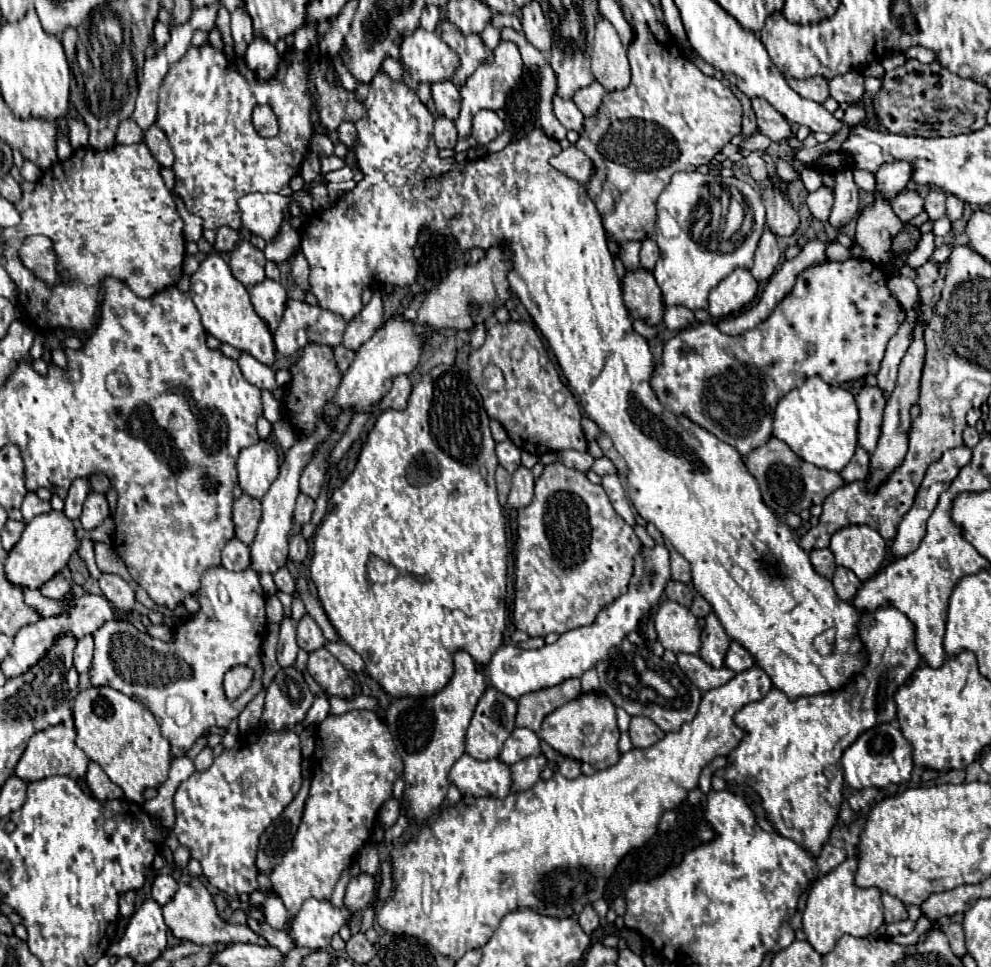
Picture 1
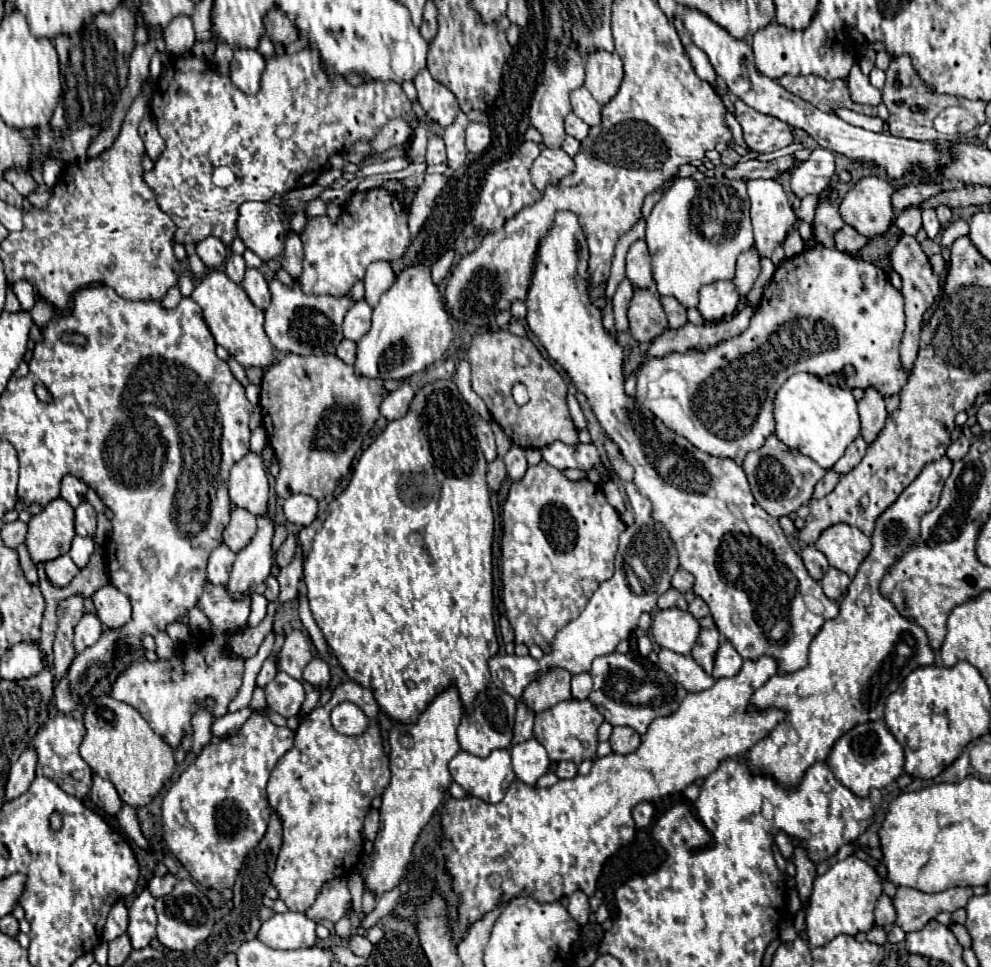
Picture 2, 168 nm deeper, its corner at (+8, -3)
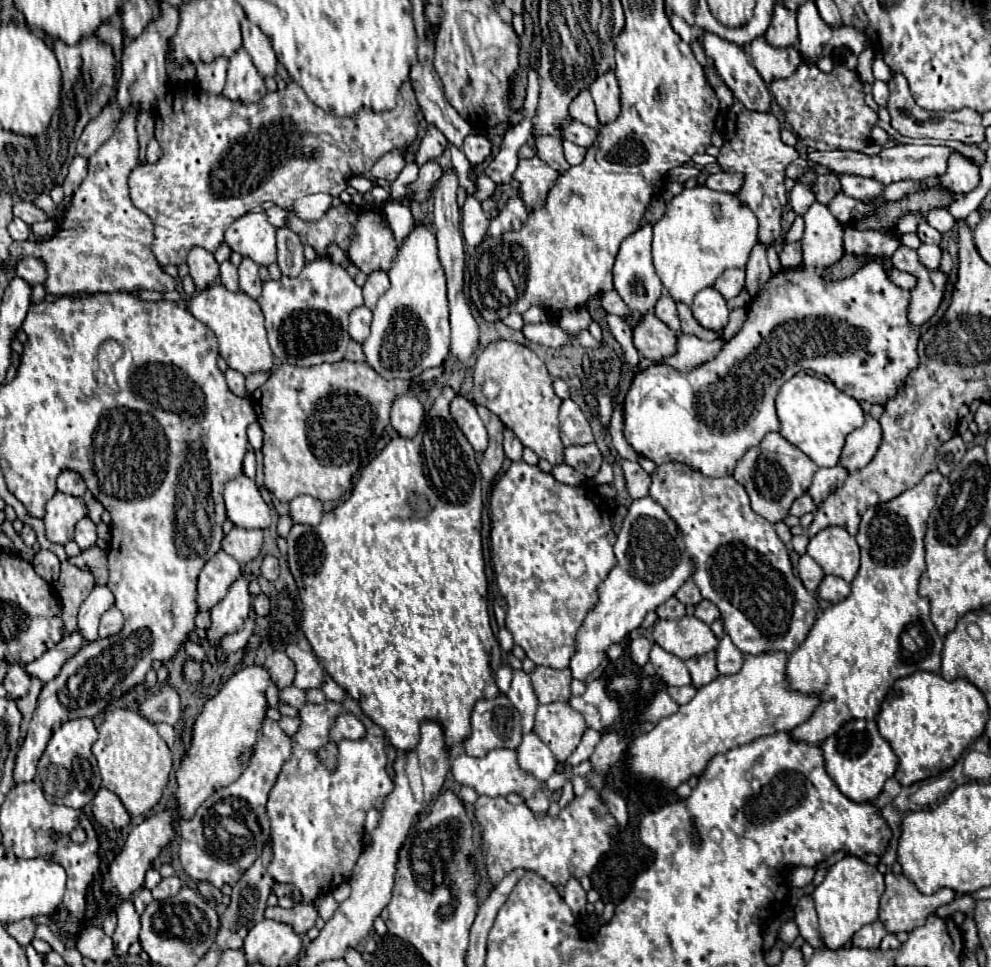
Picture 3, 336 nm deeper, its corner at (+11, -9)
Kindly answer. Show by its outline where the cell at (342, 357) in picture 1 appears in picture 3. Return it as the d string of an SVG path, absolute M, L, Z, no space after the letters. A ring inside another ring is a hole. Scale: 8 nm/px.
M350 342L348 344L348 352L346 352L346 360L352 360L352 362L362 362L364 360L364 352L362 352L362 344L360 342Z

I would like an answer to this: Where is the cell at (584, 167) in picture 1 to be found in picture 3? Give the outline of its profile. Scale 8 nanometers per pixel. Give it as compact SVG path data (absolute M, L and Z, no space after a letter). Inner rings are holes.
M538 156L520 160L512 178L518 182L518 196L528 210L542 208L550 188L554 186L558 172L552 170Z

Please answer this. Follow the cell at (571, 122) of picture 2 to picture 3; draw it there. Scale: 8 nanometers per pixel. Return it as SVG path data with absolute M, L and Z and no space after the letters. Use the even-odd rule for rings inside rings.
M570 122L570 126L566 126L566 134L564 138L578 144L578 146L584 146L584 148L590 148L594 144L598 136L598 130L582 124L582 122Z

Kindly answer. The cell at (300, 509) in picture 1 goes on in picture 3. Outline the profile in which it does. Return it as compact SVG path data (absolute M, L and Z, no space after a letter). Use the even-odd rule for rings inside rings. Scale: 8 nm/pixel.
M296 496L292 502L290 502L290 516L292 520L298 524L310 524L310 526L316 526L320 522L324 514L324 508L322 508L322 502L314 496Z

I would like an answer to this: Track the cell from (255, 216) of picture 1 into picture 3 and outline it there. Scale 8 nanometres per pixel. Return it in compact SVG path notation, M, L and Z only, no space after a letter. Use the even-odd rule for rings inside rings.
M244 214L224 234L230 250L252 258L260 266L276 262L276 232L266 214Z

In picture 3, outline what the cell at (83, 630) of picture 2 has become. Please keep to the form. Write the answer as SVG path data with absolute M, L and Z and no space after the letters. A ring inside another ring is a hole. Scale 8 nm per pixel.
M96 586L88 598L82 602L78 612L78 628L82 630L82 636L86 642L92 642L98 638L98 622L100 616L114 606L114 594L108 586Z

